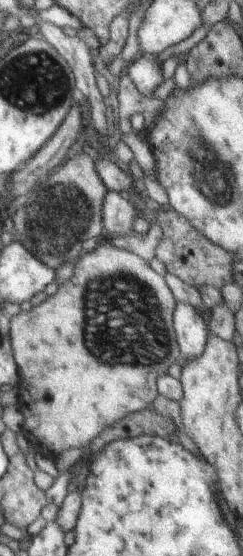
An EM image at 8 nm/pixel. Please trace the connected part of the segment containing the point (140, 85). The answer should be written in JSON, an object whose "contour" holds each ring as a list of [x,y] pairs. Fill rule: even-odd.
{"contour":[[[141,54],[126,67],[126,74],[139,94],[151,97],[153,90],[162,83],[161,65],[156,54]]]}

